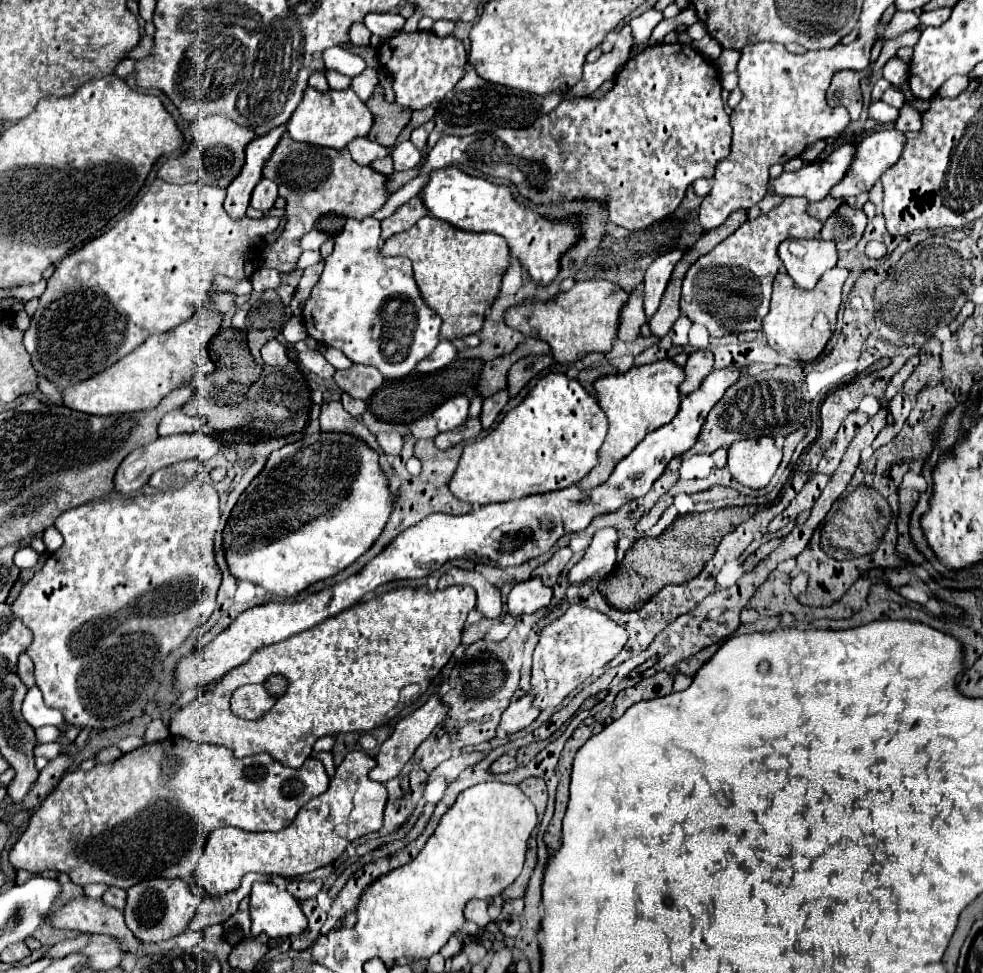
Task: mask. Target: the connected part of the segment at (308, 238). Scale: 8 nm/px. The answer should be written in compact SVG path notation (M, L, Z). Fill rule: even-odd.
M314 228L310 233L306 233L306 235L302 237L302 249L310 249L310 247L316 247L316 249L318 249L324 241L332 238L334 238L333 235L326 234Z

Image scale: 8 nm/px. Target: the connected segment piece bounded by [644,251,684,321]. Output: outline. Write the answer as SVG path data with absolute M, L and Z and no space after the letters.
M674 251L672 255L660 255L660 259L654 259L652 265L646 269L646 277L644 277L644 313L646 319L650 321L652 315L658 311L662 293L668 285L668 279L672 275L674 265L680 261L684 253L682 251Z

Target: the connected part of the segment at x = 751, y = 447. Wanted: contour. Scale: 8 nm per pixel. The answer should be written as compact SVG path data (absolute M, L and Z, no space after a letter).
M764 435L758 439L742 439L732 443L732 447L728 449L728 471L732 473L732 477L736 481L740 481L742 485L750 487L750 489L762 489L770 483L774 471L778 469L782 461L782 451L774 445L774 439Z

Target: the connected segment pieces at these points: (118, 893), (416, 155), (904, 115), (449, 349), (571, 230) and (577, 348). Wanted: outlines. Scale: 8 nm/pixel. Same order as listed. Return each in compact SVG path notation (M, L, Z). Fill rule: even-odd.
M110 887L106 893L104 893L104 903L108 903L108 907L116 907L118 911L124 909L124 903L126 903L126 891L124 889L118 889L118 887Z
M402 141L392 149L392 161L394 171L408 171L422 161L422 153L410 141Z
M904 105L900 109L900 117L896 119L894 127L898 131L918 131L922 127L922 113L918 109L914 109L914 107Z
M442 339L442 341L436 345L434 353L432 353L428 359L422 359L422 361L416 365L416 371L418 371L418 373L438 371L438 369L446 367L454 357L456 357L456 347L454 347L450 341Z
M456 167L434 171L422 191L422 201L432 217L444 219L458 229L476 233L492 231L502 235L512 251L512 257L520 261L534 283L544 287L556 279L562 255L582 239L580 217L546 219L528 205L518 203L508 187L494 185L482 177L472 177Z
M588 279L578 281L570 291L560 293L552 301L528 301L506 313L508 327L518 329L526 337L542 339L552 347L552 357L558 363L574 363L592 351L610 351L618 335L620 307L628 303L628 291L612 281Z

